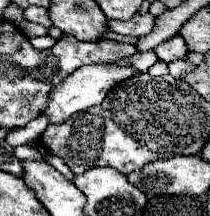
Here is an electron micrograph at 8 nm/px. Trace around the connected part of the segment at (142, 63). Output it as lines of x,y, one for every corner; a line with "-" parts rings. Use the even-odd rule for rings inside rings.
154,50
150,52
138,52
134,56
128,56
124,60
120,60
118,64
126,64
126,66
136,66
140,72
146,72
150,66
154,66
158,62
158,56

